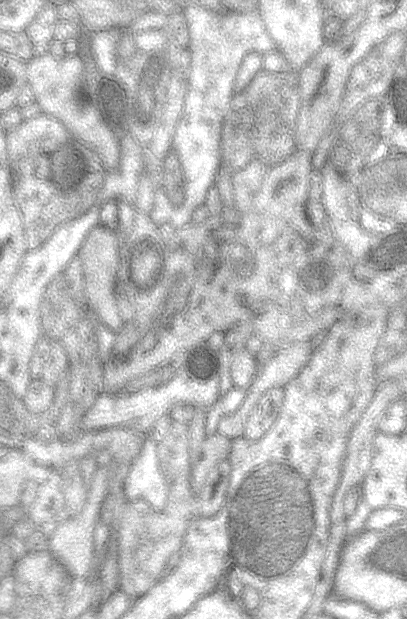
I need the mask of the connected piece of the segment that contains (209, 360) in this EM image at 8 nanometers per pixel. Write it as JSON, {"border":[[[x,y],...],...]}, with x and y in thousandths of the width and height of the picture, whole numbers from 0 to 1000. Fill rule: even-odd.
{"border":[[[496,549],[452,567],[452,583],[432,604],[413,616],[366,627],[292,637],[251,635],[199,677],[199,695],[221,696],[270,690],[314,690],[364,698],[373,685],[423,659],[469,653],[482,661],[511,664],[538,643],[543,564],[523,562]]]}

